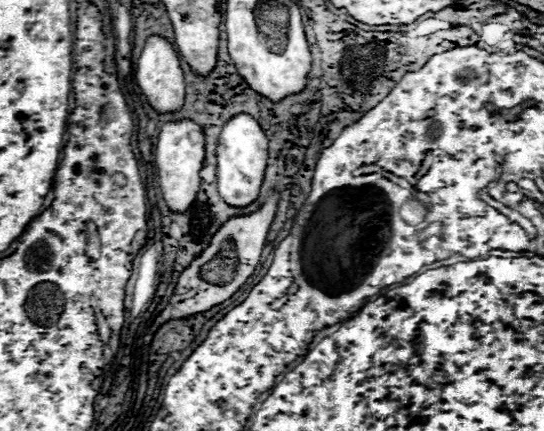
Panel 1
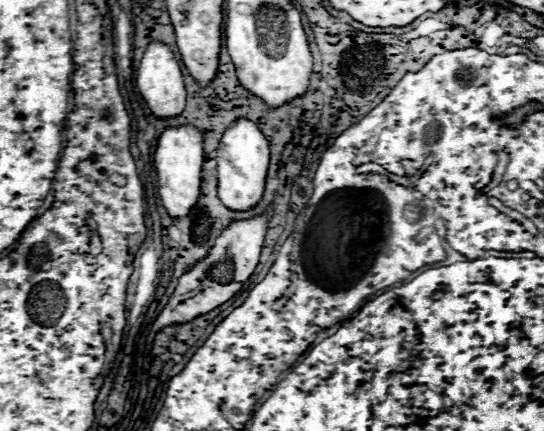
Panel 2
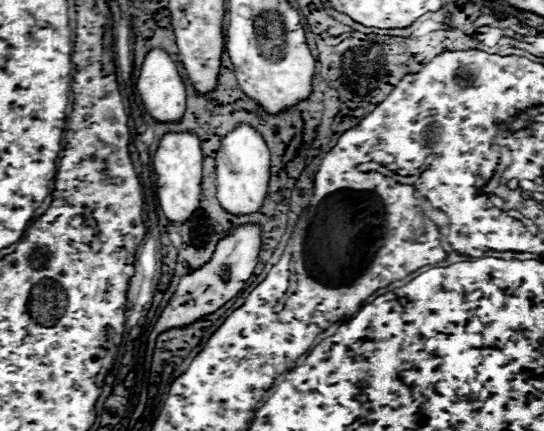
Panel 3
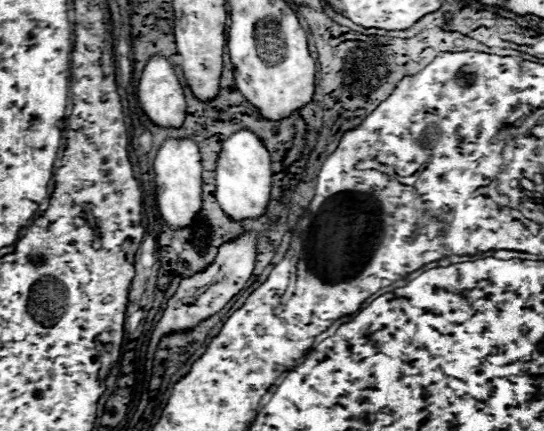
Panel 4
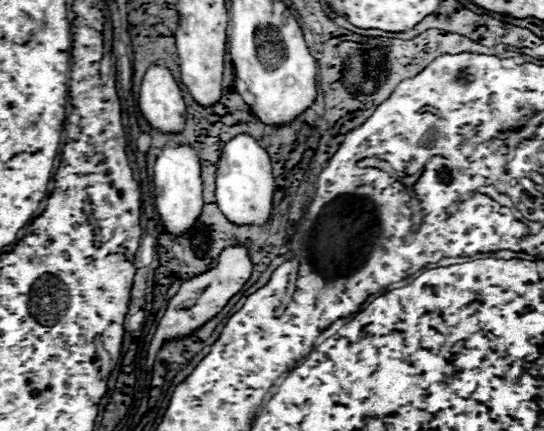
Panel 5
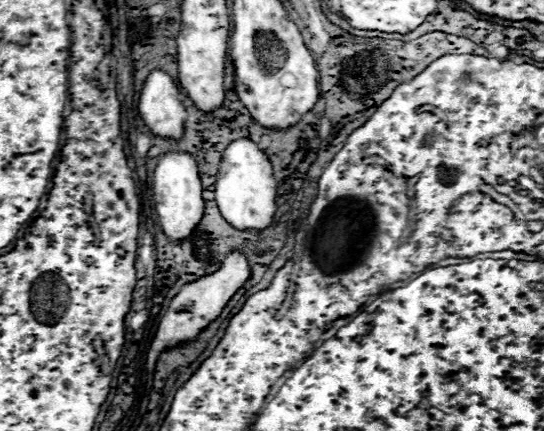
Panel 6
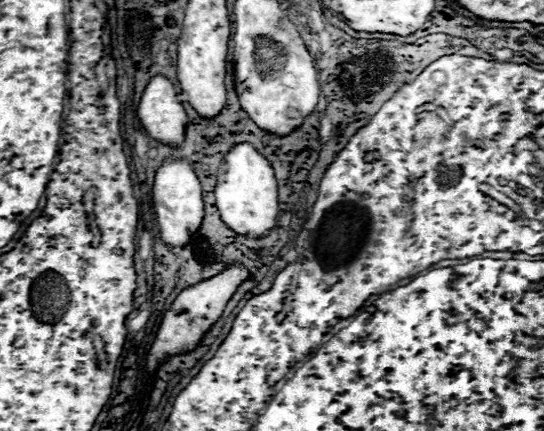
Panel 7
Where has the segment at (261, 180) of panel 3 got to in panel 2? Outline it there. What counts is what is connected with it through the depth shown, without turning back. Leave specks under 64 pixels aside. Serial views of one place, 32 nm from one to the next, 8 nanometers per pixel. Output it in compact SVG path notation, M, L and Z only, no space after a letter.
M238 118L230 128L224 130L216 154L216 178L220 200L232 210L248 210L250 206L258 204L264 192L268 172L268 140L260 132L260 128L248 118Z

